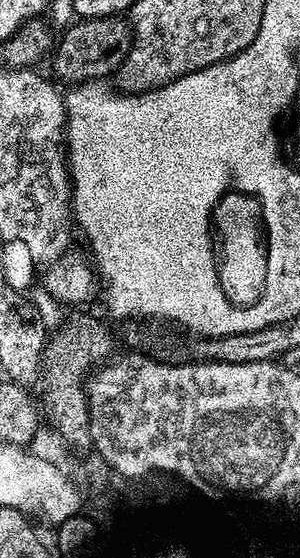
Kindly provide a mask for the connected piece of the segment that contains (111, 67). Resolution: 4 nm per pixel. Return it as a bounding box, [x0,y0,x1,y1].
[56,16,132,83]

